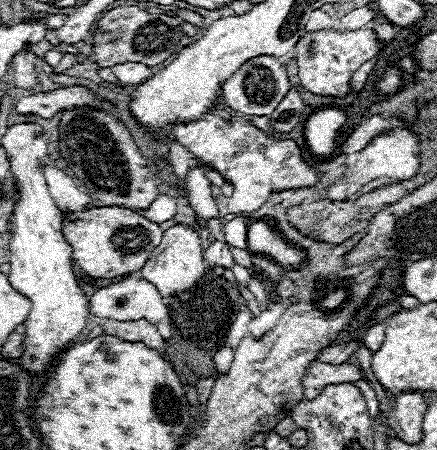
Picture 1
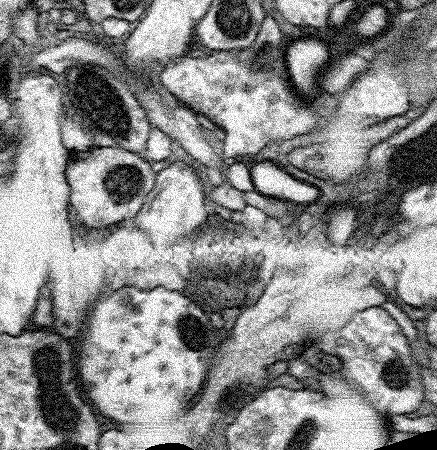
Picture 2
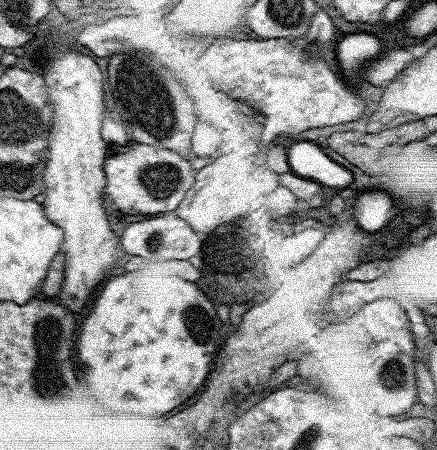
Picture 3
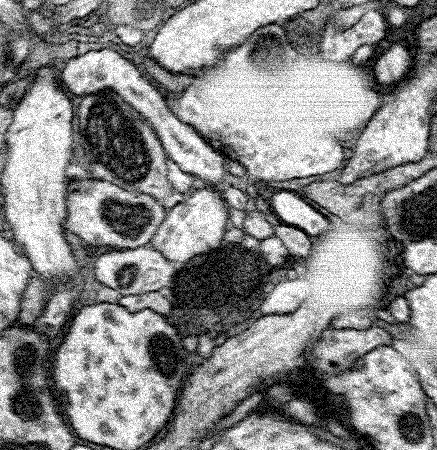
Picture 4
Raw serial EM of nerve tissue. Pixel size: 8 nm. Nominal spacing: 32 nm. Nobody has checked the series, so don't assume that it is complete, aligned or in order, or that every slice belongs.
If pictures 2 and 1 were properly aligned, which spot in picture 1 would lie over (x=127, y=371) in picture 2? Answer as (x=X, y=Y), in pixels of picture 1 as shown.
(x=83, y=418)

